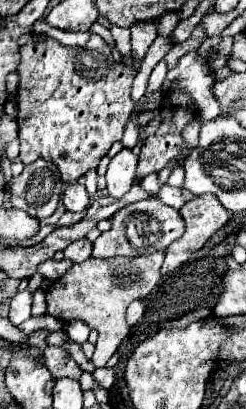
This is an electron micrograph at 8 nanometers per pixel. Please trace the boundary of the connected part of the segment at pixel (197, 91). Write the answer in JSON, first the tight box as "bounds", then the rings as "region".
{"bounds":[163,50,219,120],"region":[[[195,50],[179,58],[179,62],[167,72],[163,82],[163,92],[181,90],[197,104],[201,120],[213,120],[219,114],[219,102],[211,94],[211,84],[215,74],[207,68],[205,58]]]}

